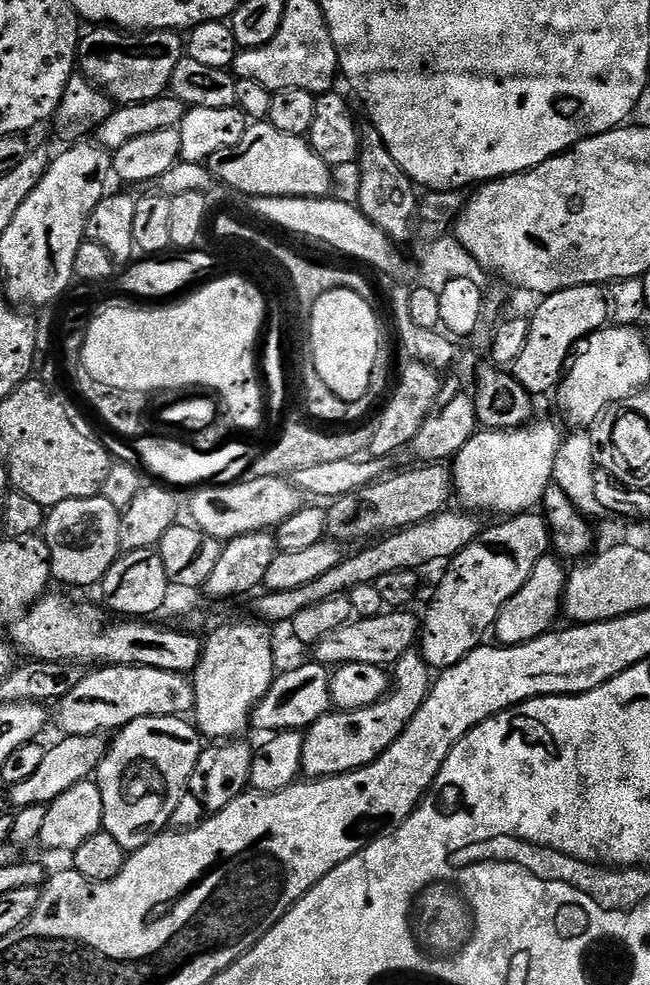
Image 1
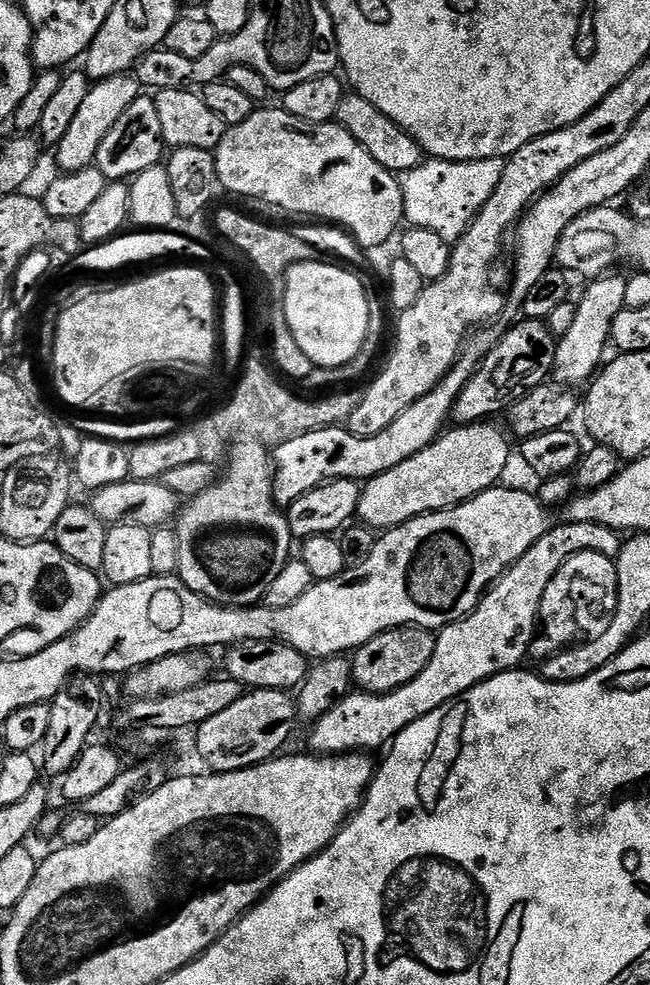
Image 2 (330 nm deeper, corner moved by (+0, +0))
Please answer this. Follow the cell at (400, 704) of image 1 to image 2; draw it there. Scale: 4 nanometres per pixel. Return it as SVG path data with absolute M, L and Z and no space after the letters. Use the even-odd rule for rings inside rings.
M409 626L392 628L388 632L378 634L370 642L355 649L352 661L352 678L355 687L362 692L370 692L374 696L385 696L388 692L406 686L430 662L434 654L436 636L429 629Z

